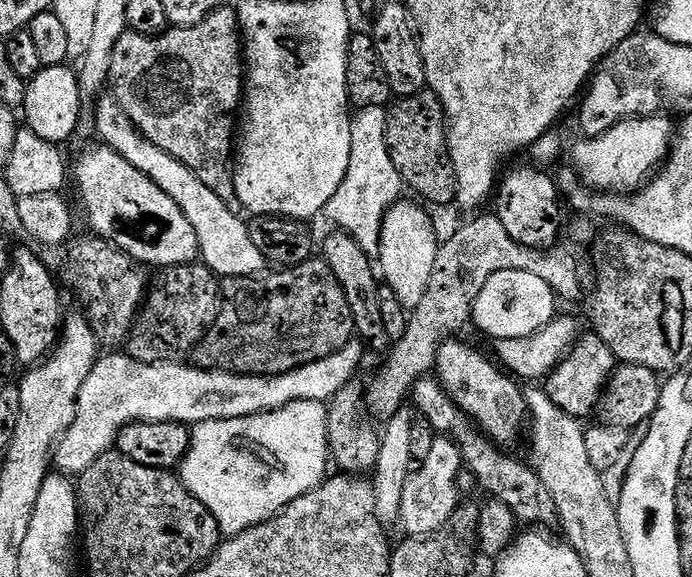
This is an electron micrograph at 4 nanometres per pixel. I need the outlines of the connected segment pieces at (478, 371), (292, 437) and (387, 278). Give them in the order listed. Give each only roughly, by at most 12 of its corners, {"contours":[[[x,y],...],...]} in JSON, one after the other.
{"contours":[[[441,344],[434,372],[493,441],[526,420],[520,384],[468,344]],[[328,409],[202,421],[178,468],[224,456],[221,502],[255,525],[329,475]],[[396,201],[378,272],[406,310],[426,295],[437,242],[429,216]]]}

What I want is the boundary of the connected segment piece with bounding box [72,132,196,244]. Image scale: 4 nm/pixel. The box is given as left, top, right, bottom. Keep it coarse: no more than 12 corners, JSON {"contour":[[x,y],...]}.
{"contour":[[97,135],[99,147],[72,168],[103,236],[110,221],[155,221],[168,244],[196,242],[181,207],[156,182],[118,180],[124,152]]}

